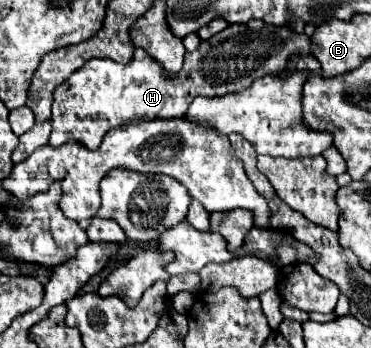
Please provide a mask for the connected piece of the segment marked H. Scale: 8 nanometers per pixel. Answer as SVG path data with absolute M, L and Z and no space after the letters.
M253 19L247 25L229 25L211 39L201 41L197 51L185 53L183 69L169 77L163 75L159 63L143 49L135 49L135 57L127 65L111 59L91 59L55 89L49 145L59 147L67 141L77 141L89 151L95 151L103 135L113 127L155 119L179 119L197 95L219 97L243 91L265 73L281 73L293 53L309 53L309 47L309 37L293 33L287 25L273 27Z

